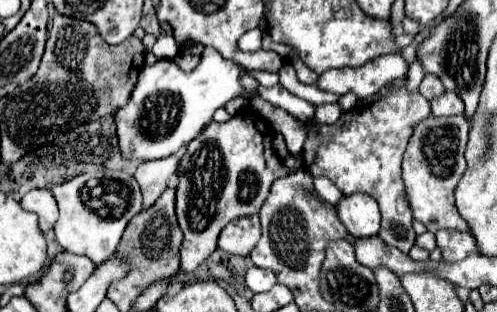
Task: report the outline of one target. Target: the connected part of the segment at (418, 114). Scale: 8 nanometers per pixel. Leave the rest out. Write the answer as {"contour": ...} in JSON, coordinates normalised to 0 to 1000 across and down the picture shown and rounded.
{"contour":[[[797,253],[789,285],[765,324],[744,330],[724,356],[696,356],[668,401],[636,388],[612,394],[616,452],[608,471],[612,542],[628,567],[660,567],[692,625],[724,612],[757,638],[769,683],[761,760],[809,811],[829,798],[837,747],[829,734],[833,696],[829,670],[821,670],[821,631],[805,567],[805,522],[829,439],[829,413],[865,369],[865,330],[845,298],[825,298],[817,266],[817,253]]]}

